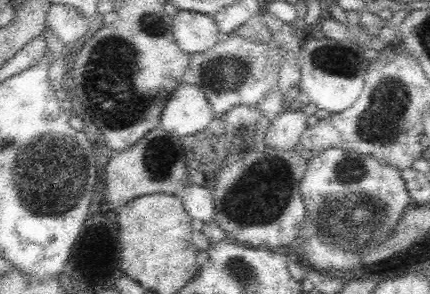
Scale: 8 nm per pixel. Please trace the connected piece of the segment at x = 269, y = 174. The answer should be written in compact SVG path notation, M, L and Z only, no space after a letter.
M266 147L265 150L248 150L235 159L226 161L222 170L218 170L218 180L213 190L215 205L214 220L228 236L226 240L250 247L264 247L277 251L280 246L293 246L298 240L301 224L306 218L306 207L299 191L299 184L307 169L308 159L302 157L301 151L274 150Z

